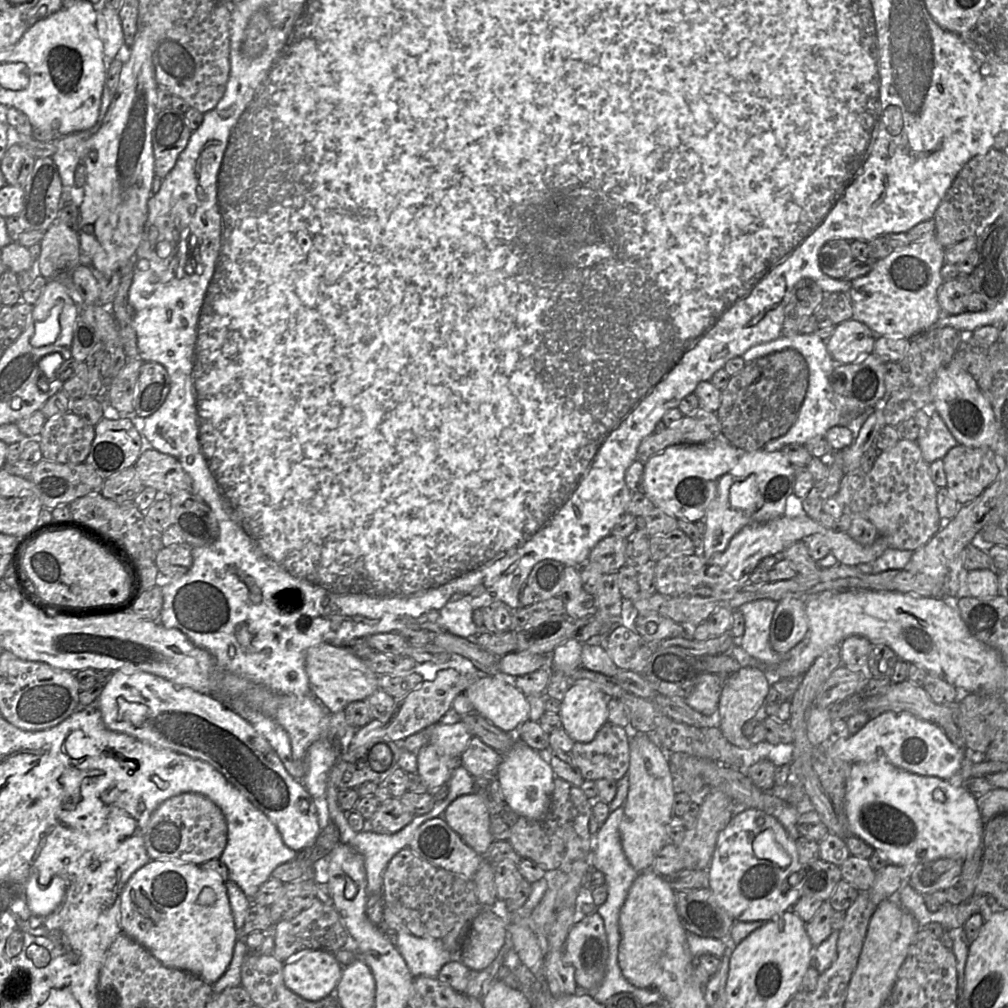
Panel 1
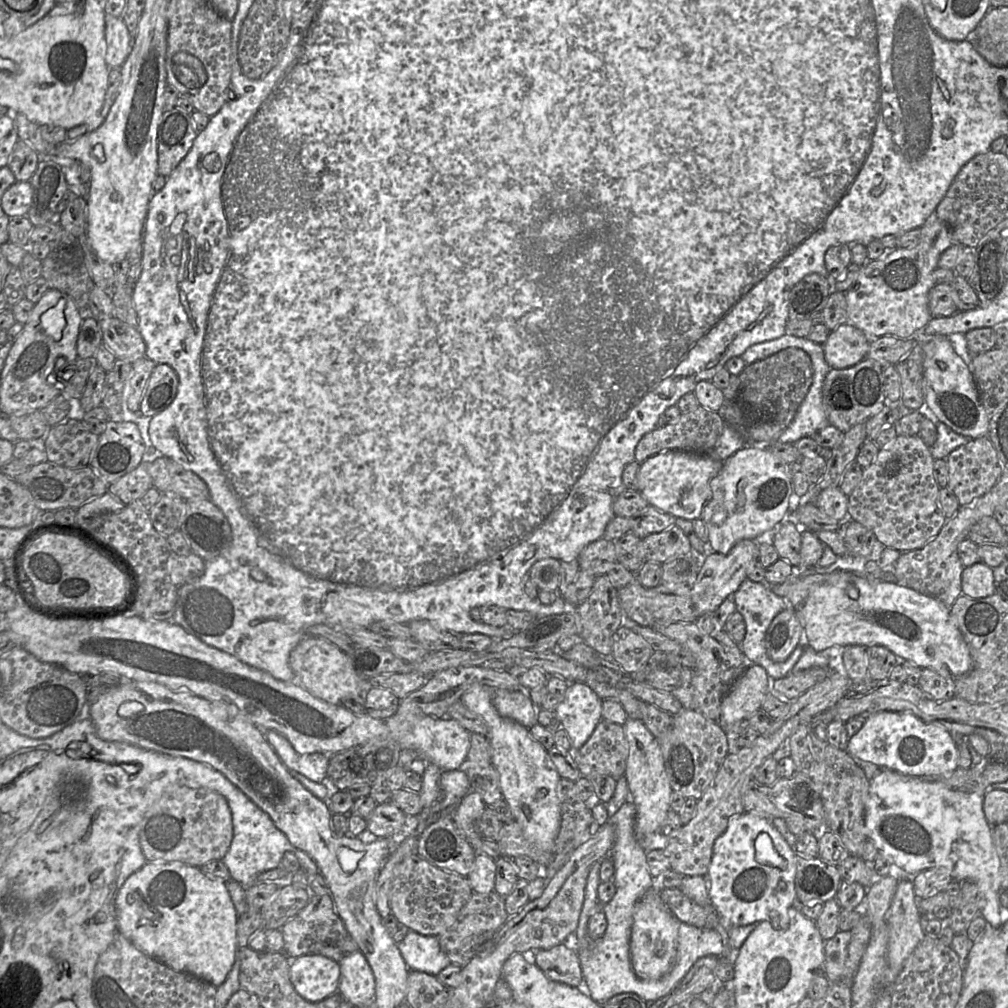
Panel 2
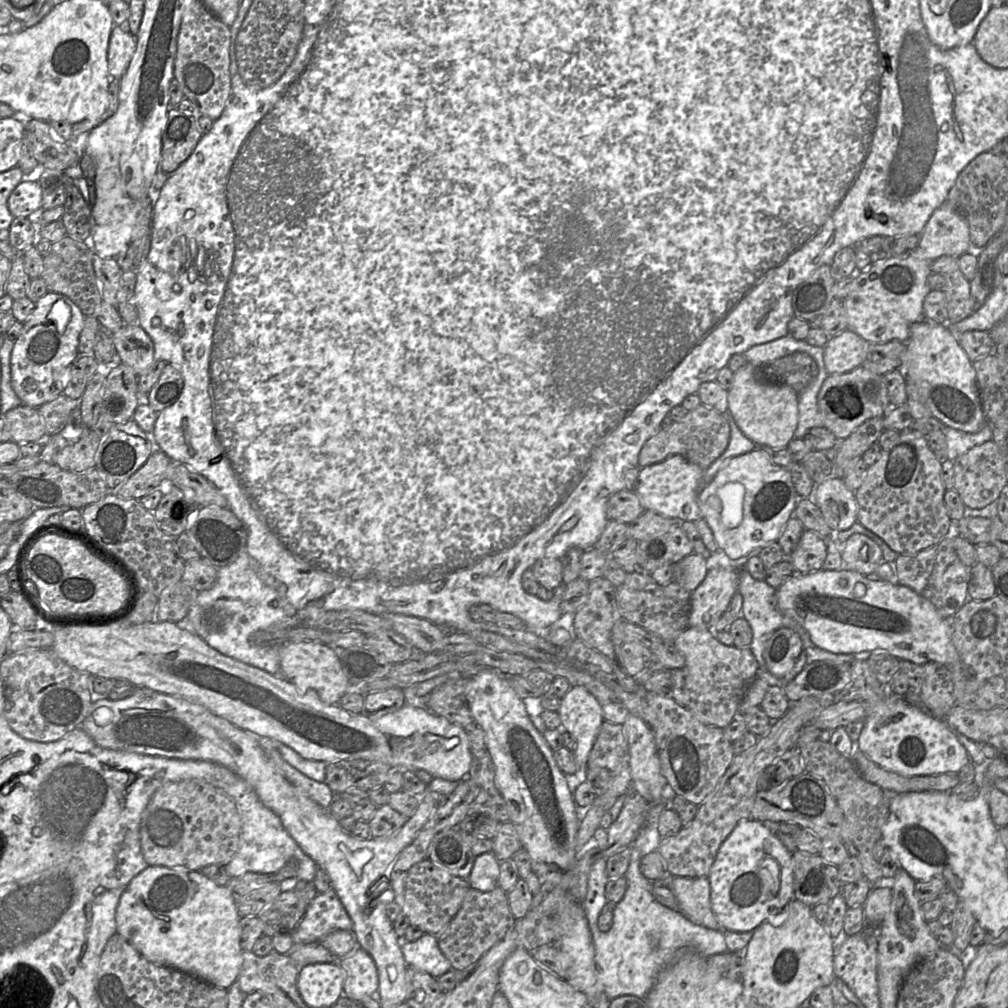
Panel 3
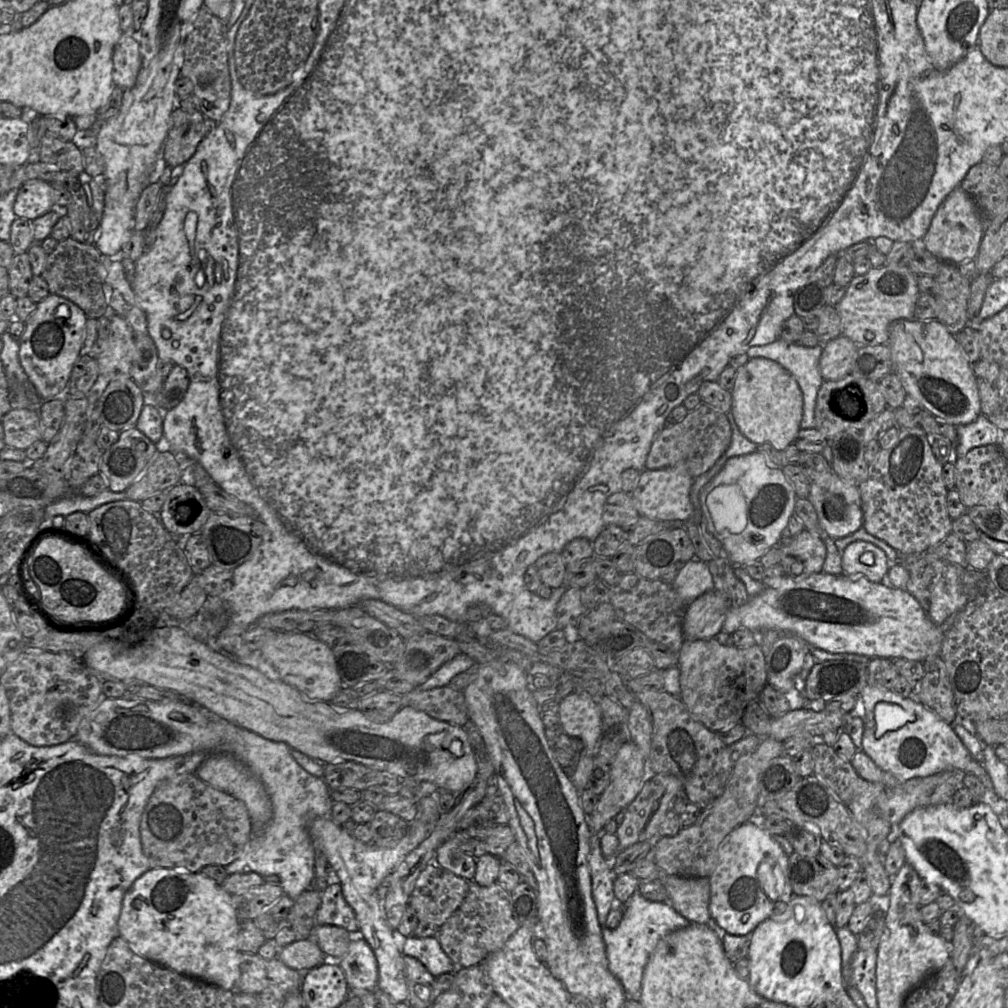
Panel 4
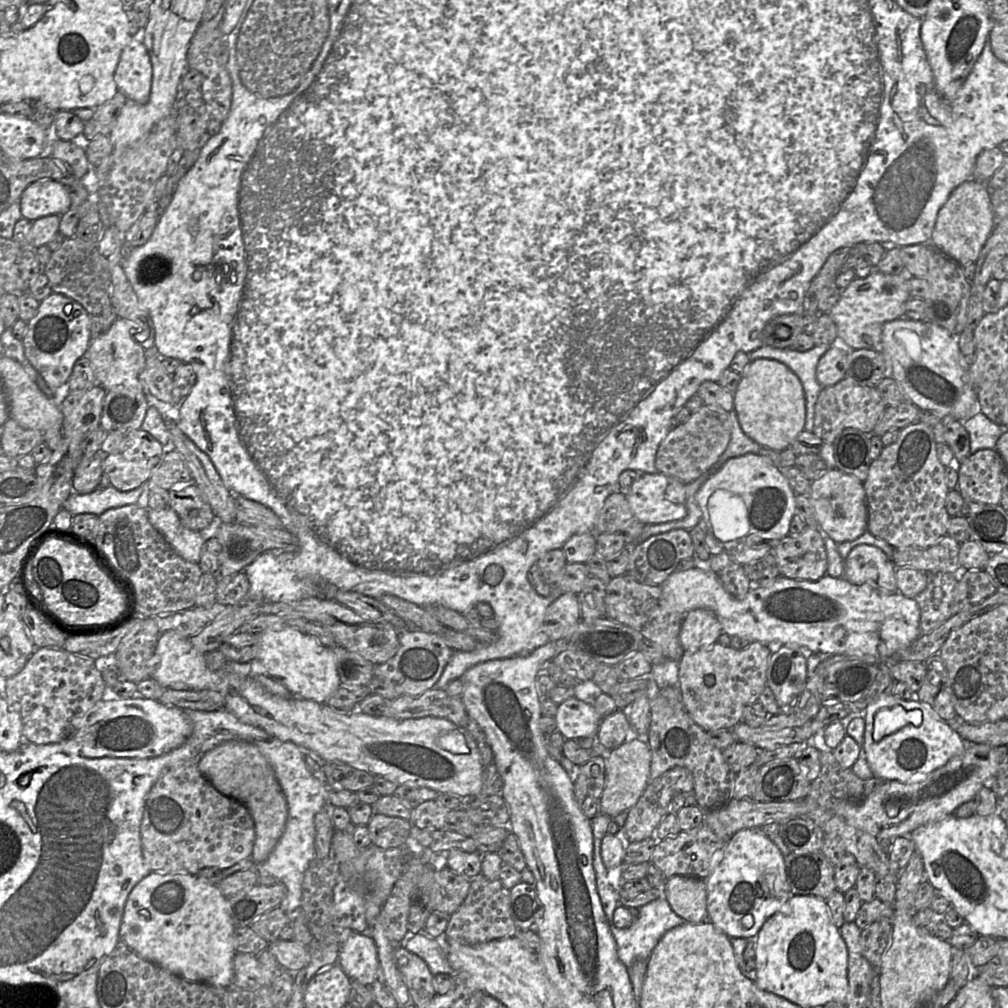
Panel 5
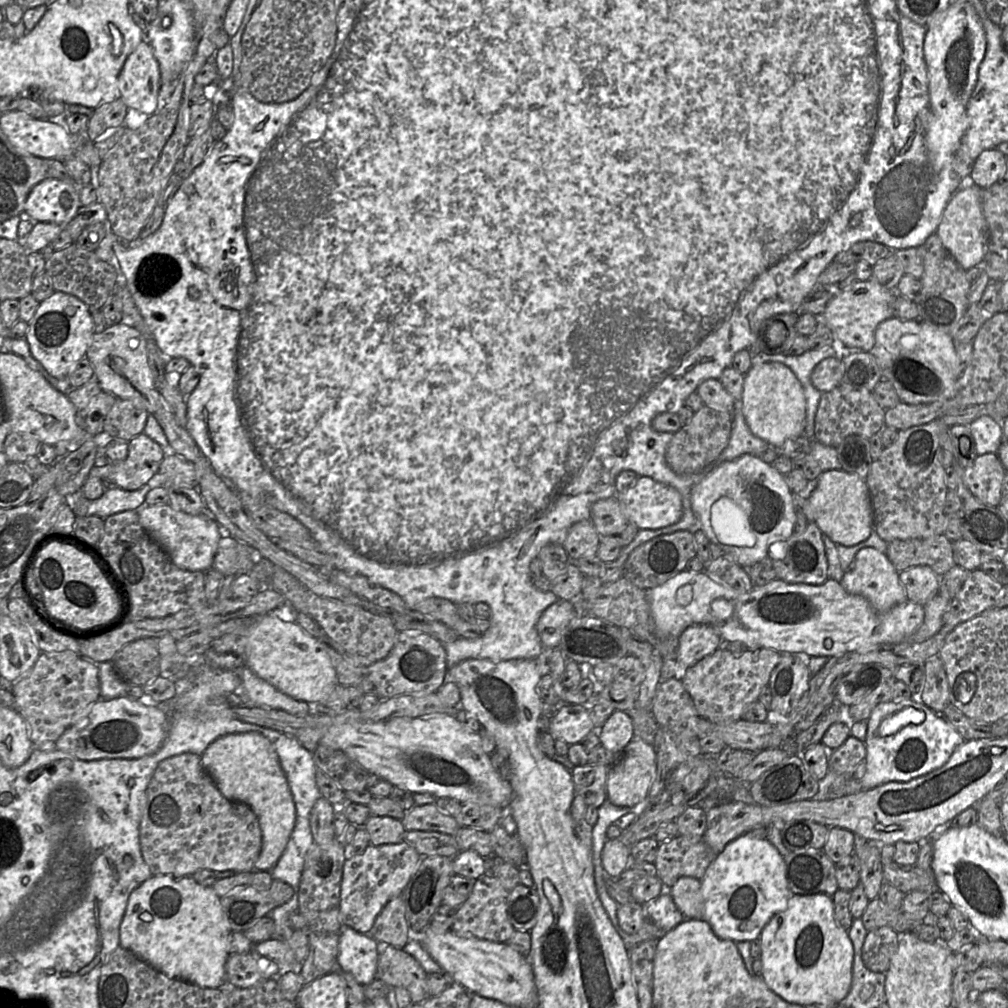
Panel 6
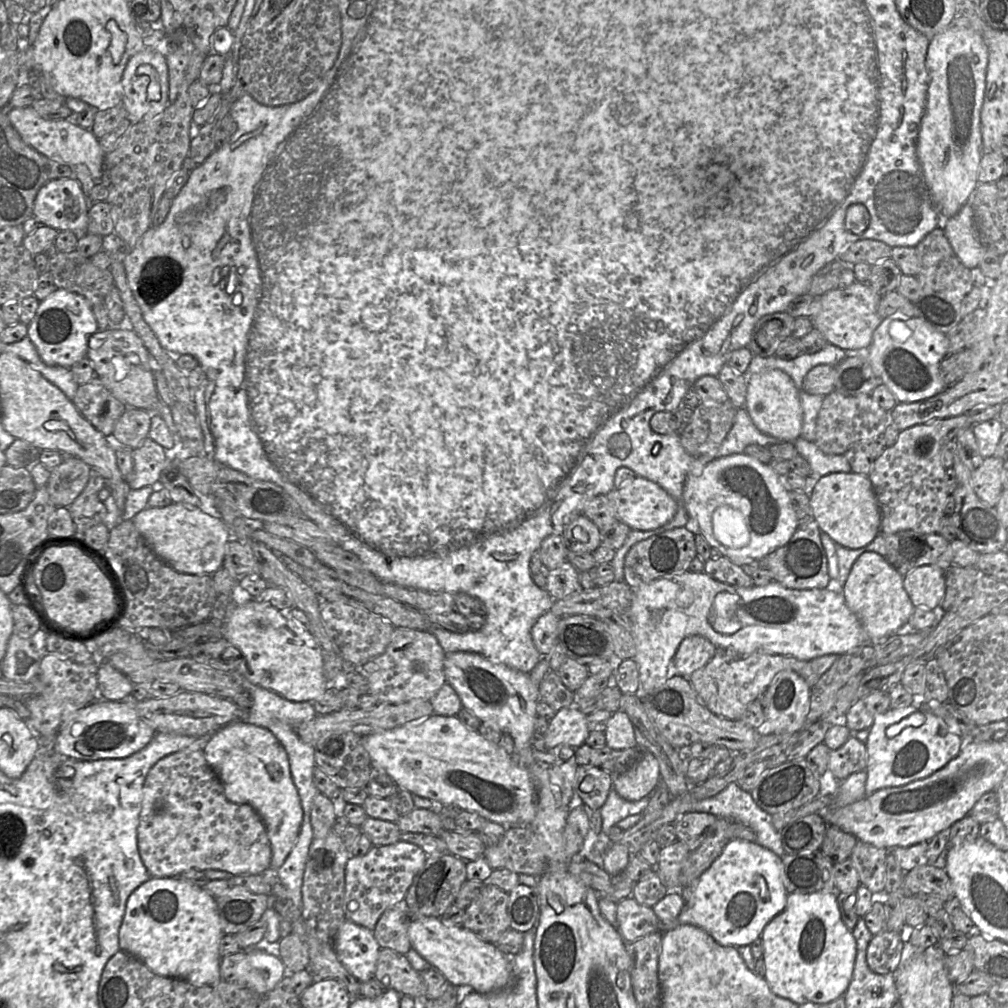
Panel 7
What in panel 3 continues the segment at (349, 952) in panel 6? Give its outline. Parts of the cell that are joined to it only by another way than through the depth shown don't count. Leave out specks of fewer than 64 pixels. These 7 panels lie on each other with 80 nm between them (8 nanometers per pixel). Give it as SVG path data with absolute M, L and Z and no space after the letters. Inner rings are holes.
M357 947L350 955L338 960L346 973L343 995L353 1001L376 996L379 989L377 966L363 948Z

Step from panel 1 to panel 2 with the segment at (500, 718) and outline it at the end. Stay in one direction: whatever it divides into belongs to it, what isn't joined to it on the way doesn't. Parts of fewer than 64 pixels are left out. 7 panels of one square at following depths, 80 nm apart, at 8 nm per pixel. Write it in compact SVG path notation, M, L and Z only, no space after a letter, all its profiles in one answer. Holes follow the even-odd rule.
M494 689L492 701L500 716L530 729L538 723L538 710L526 691Z

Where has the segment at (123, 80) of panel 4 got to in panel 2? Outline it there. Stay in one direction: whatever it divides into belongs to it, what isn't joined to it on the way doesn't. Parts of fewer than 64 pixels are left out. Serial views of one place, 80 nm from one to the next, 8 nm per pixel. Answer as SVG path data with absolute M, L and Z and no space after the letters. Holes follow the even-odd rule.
M105 14L106 63L110 68L122 67L127 59L133 39L122 18Z

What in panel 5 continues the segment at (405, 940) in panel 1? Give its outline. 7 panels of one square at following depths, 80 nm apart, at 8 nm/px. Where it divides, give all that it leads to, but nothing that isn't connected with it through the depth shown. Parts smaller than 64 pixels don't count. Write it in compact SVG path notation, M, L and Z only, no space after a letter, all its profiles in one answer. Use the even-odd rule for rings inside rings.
M423 930L421 933L398 945L420 957L434 976L437 974L456 974L448 962L446 941L443 937L430 937Z

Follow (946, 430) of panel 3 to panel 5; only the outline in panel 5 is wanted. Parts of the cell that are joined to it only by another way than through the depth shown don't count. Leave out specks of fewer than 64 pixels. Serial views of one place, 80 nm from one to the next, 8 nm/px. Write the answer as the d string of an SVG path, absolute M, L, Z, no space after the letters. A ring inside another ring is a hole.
M976 412L975 415L962 420L962 423L970 437L971 454L980 449L995 449L1004 430L982 412Z

